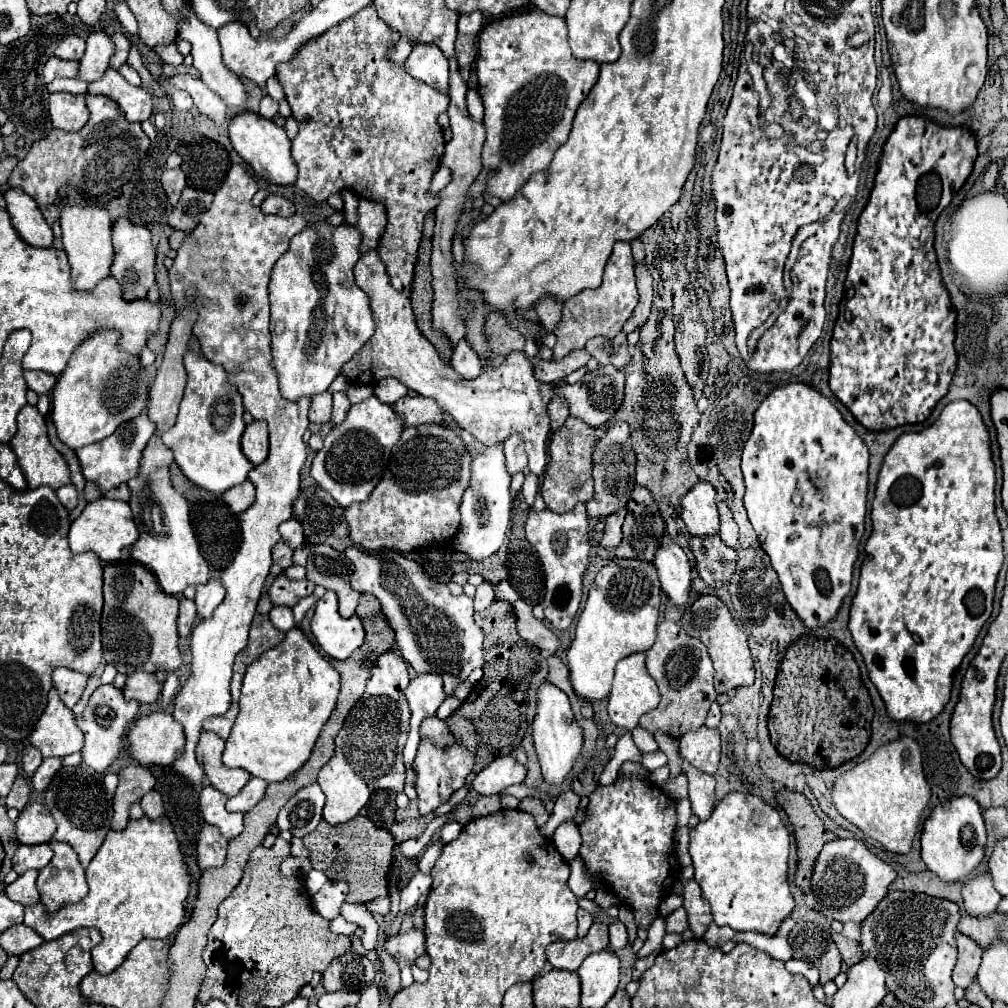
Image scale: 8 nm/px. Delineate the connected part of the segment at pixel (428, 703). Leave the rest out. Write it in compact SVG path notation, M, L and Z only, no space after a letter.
M418 674L414 680L410 680L406 688L406 700L412 710L410 720L410 734L404 748L404 766L408 768L416 756L416 748L420 742L420 722L428 716L434 716L438 706L444 702L446 694L440 682L440 676L436 674Z

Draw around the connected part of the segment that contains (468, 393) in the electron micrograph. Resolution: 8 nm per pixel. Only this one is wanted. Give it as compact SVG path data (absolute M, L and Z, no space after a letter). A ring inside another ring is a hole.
M376 250L360 254L354 266L354 276L358 288L362 288L370 298L376 332L374 338L368 340L368 346L364 346L364 350L360 350L360 354L356 354L356 358L344 366L342 374L354 384L368 386L376 386L378 380L388 376L400 380L410 390L434 398L444 412L452 414L460 428L468 430L484 446L492 446L498 440L506 440L512 432L520 432L524 436L524 448L530 460L528 470L542 478L548 464L546 442L550 436L550 420L542 404L538 380L534 378L532 364L526 354L512 352L506 356L502 366L488 368L476 380L468 382L460 378L448 364L444 364L436 348L420 334L410 298L392 286L386 266Z

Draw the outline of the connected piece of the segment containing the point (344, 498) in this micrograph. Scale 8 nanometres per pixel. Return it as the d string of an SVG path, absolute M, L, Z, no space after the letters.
M372 396L360 404L354 404L348 410L346 420L326 434L324 448L316 454L310 474L340 506L346 508L354 502L366 502L378 486L388 466L386 458L390 458L390 450L398 442L400 434L400 416L394 414L390 404L382 404L376 396Z

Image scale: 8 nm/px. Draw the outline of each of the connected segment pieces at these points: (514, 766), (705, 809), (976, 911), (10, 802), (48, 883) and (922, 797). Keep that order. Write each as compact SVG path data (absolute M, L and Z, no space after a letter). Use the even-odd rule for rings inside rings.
M508 754L496 758L484 770L480 770L472 782L472 788L480 796L492 796L492 794L500 794L508 786L522 784L524 776L526 776L524 766L512 754Z
M680 756L680 766L682 766L682 774L688 778L688 792L690 792L690 802L694 804L692 812L702 818L708 820L716 802L714 796L714 776L708 774L700 774L700 770L696 770L686 758Z
M980 872L964 884L962 896L964 896L964 910L976 918L986 918L994 914L998 902L1002 900L998 890L992 886L990 874Z
M18 776L12 784L12 790L10 794L6 796L6 806L8 808L16 808L16 810L22 810L30 800L30 786L28 782L24 780L24 776Z
M50 842L54 850L52 862L38 876L40 902L50 910L58 910L62 904L80 902L88 894L84 868L80 866L78 854L70 844Z
M900 738L878 748L868 760L856 764L832 788L836 810L888 852L908 854L930 804L930 786L922 772L922 754L912 738Z

